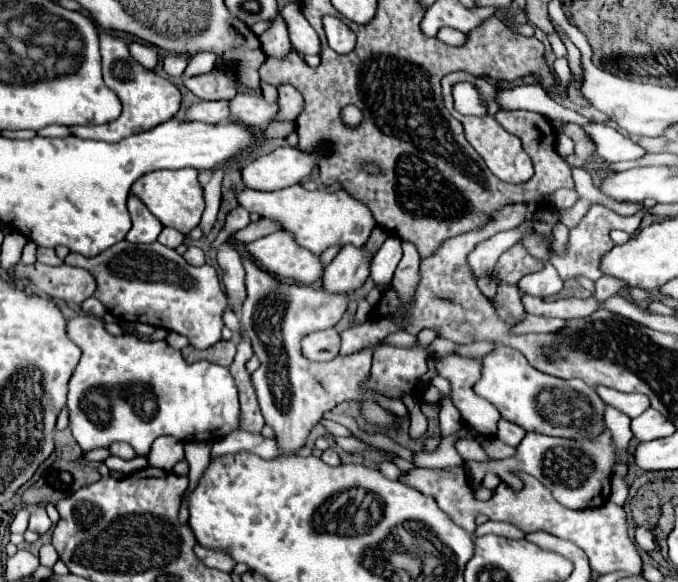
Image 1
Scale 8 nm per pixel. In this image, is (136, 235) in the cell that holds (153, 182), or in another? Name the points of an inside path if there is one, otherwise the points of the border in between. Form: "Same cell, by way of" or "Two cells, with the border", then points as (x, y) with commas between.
Two cells, with the border (130, 195), (137, 196), (160, 220), (160, 223), (163, 223), (163, 227)

